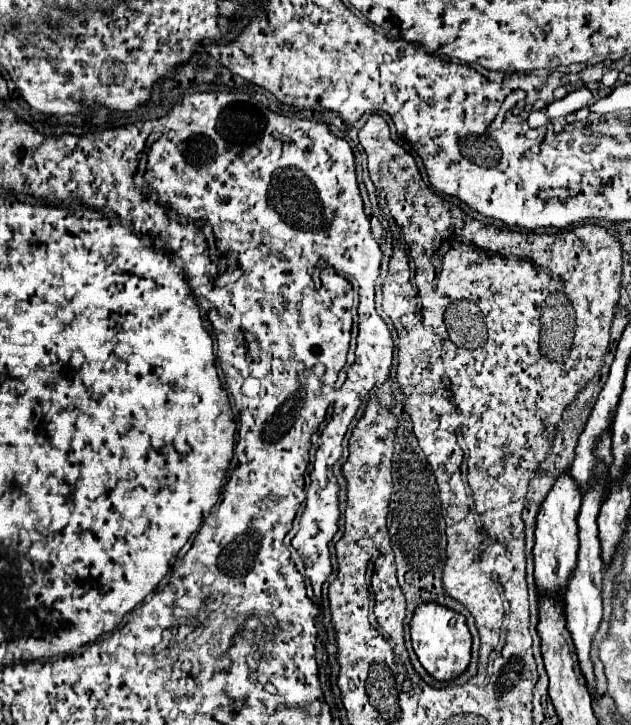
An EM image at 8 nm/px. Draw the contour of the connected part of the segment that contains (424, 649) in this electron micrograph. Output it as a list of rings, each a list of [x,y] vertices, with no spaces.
[[[420,604],[420,608],[416,608],[410,620],[410,634],[412,634],[412,648],[420,664],[436,680],[458,678],[468,668],[472,636],[466,626],[466,618],[460,612],[444,608],[442,604]]]

